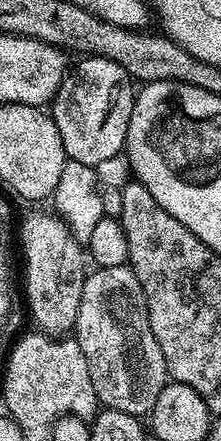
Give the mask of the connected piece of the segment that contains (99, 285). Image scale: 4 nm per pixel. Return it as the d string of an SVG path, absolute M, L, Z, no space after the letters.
M130 265L117 268L100 266L92 271L83 280L81 308L77 312L73 337L79 343L81 352L85 352L85 364L89 364L93 391L108 410L120 410L136 416L150 415L153 404L157 404L157 396L161 396L161 388L168 384L169 375L165 356L161 356L161 348L149 324L147 301L141 284Z

